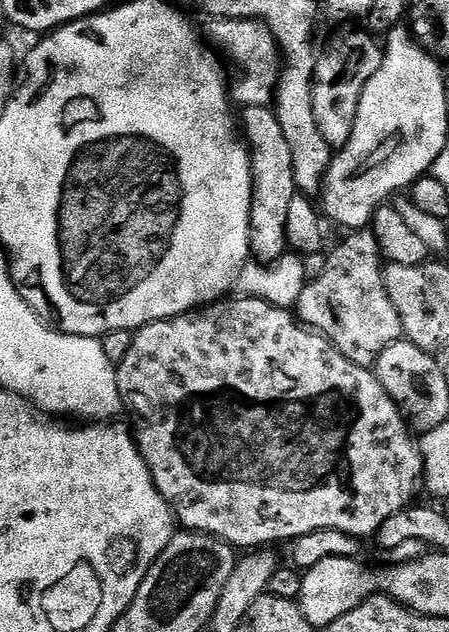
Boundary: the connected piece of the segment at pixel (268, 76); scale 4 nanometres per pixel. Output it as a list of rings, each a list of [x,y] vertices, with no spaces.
[[[214,18],[211,19],[209,21],[210,23],[210,36],[209,36],[209,32],[208,32],[208,40],[209,43],[211,45],[213,45],[213,47],[215,49],[217,49],[217,51],[219,53],[221,53],[221,55],[223,57],[225,57],[225,59],[228,61],[229,64],[229,60],[230,59],[230,64],[229,67],[231,69],[233,69],[232,67],[235,68],[236,71],[238,71],[238,77],[235,78],[233,77],[232,80],[232,100],[233,103],[235,105],[238,104],[242,104],[241,107],[243,109],[247,109],[247,108],[269,108],[271,107],[271,105],[273,105],[275,103],[276,100],[276,93],[278,90],[278,79],[281,78],[282,76],[282,69],[284,67],[284,57],[282,55],[282,50],[278,45],[278,40],[276,39],[276,37],[274,37],[274,34],[272,32],[272,30],[269,28],[269,26],[267,26],[266,24],[263,24],[261,20],[245,20],[244,18]]]

